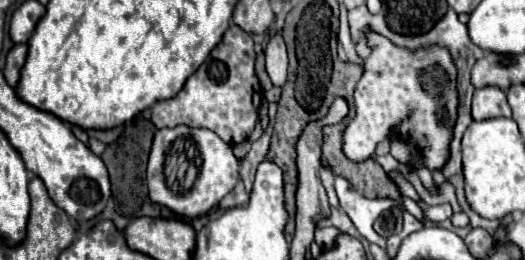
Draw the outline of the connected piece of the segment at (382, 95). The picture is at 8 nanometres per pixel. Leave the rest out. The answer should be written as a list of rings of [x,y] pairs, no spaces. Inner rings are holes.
[[[366,28],[366,44],[372,48],[372,54],[362,64],[364,72],[354,92],[356,116],[344,132],[344,154],[354,162],[366,160],[374,154],[380,142],[384,142],[388,136],[394,134],[416,150],[416,154],[422,158],[422,164],[430,172],[442,170],[450,156],[448,150],[452,142],[452,126],[456,122],[456,112],[458,112],[458,92],[456,92],[458,70],[450,52],[436,44],[418,50],[402,48],[372,28]],[[434,64],[442,66],[444,72],[448,74],[448,86],[444,88],[442,98],[428,92],[422,86],[422,78],[420,78],[420,72],[424,72],[428,66]],[[438,106],[448,108],[450,130],[446,124],[438,122],[436,118]]]

